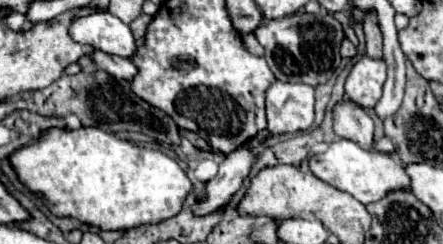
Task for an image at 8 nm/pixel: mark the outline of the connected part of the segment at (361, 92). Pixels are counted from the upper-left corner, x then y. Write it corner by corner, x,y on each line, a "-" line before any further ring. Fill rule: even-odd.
362,57
346,79
346,95
360,107
374,107
386,81
386,61

